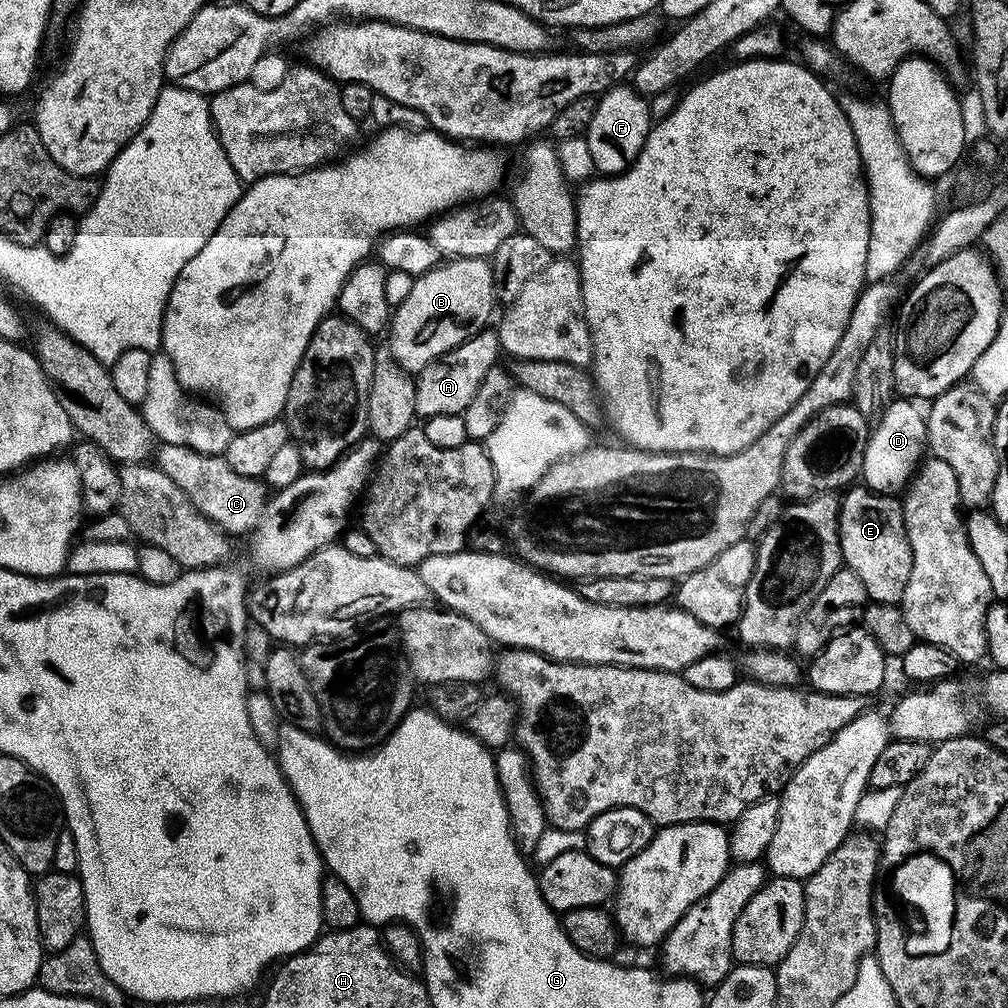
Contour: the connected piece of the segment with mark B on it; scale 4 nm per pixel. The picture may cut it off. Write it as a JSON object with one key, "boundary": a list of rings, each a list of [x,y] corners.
{"boundary":[[[445,259],[437,268],[432,268],[425,276],[415,277],[406,302],[395,305],[390,321],[392,338],[388,340],[393,358],[400,363],[405,371],[411,374],[419,374],[432,363],[443,361],[448,352],[467,342],[472,336],[476,336],[487,329],[490,324],[488,319],[492,316],[492,307],[497,307],[497,304],[494,274],[492,273],[491,263],[487,259]]]}

